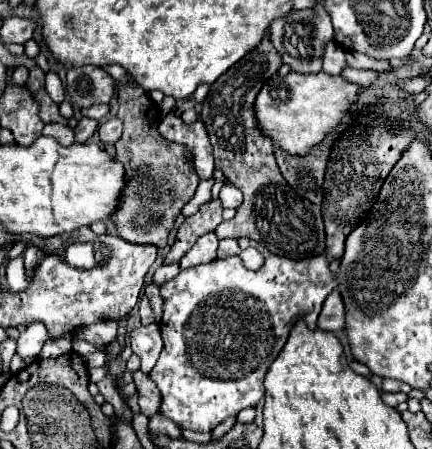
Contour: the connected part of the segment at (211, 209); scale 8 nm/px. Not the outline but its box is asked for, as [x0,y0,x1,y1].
[164,198,224,264]

